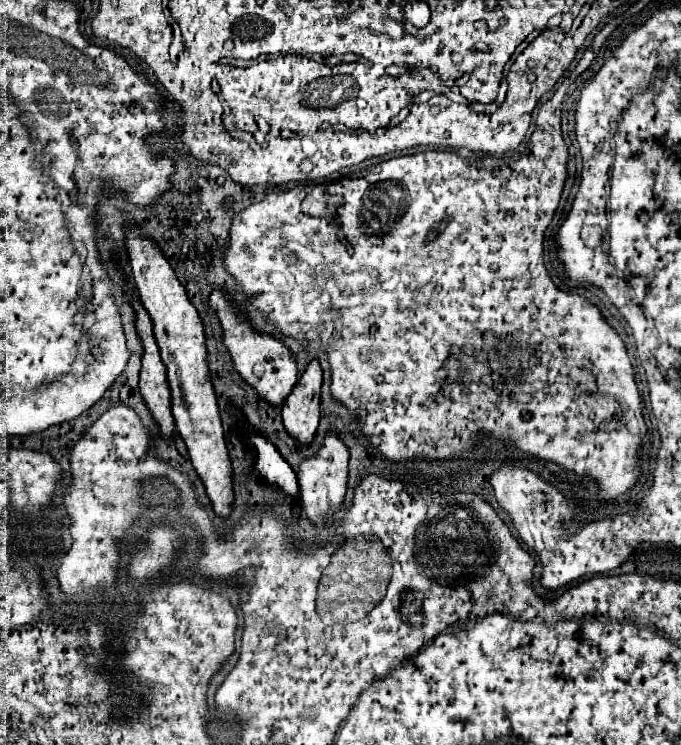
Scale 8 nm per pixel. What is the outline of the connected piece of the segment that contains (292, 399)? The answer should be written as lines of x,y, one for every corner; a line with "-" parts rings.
313,360
305,368
303,376
299,378
293,392
287,396
281,408
285,430
289,432
291,438
299,440
301,444
311,444
317,434
317,426
321,420
319,412
321,378
323,378
321,366
317,360

